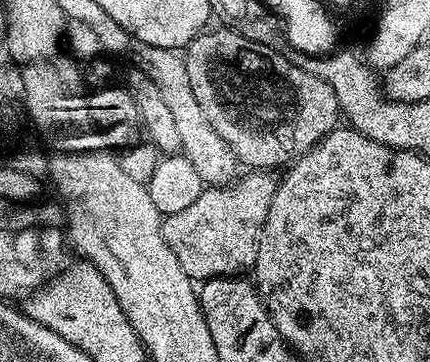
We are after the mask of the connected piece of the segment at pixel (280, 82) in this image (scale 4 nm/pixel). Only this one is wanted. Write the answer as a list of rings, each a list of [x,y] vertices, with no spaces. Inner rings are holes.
[[[216,29],[201,33],[183,51],[191,90],[200,111],[230,146],[242,167],[249,166],[245,168],[257,172],[272,171],[272,166],[288,167],[338,125],[337,97],[331,84],[319,80],[319,76],[311,76],[311,72],[303,72],[303,68],[295,68],[291,60],[263,44],[255,44],[255,40],[247,40],[233,30]]]

